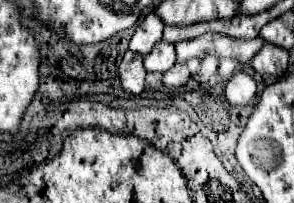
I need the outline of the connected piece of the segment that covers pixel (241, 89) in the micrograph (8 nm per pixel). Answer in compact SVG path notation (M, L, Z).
M245 72L235 74L225 86L225 98L235 108L247 108L257 98L257 84Z

